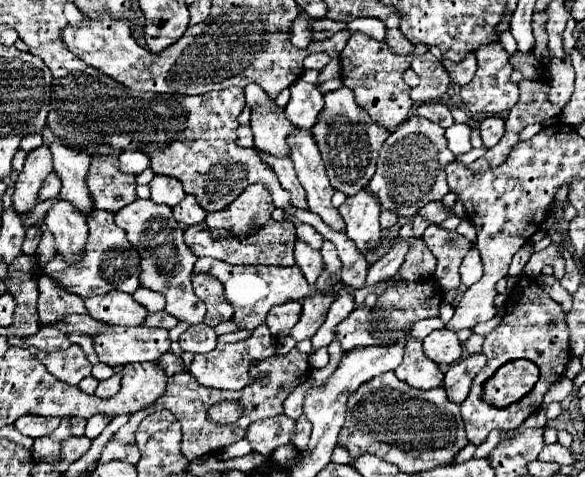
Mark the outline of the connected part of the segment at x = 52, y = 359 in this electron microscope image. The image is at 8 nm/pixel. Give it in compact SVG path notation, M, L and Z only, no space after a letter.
M70 344L68 348L56 350L50 354L38 352L36 358L58 380L73 380L73 383L69 384L74 386L77 386L82 378L90 376L90 372L92 372L92 364L88 362L86 354L82 352L82 348L78 344Z

